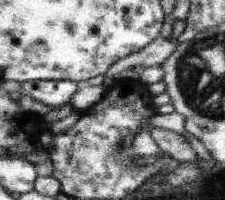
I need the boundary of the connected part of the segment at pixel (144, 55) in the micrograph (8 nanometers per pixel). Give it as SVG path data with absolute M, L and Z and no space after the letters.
M162 36L157 37L139 52L134 52L125 58L119 59L117 63L109 67L107 77L114 78L128 69L136 69L147 66L161 65L177 50L178 43Z

